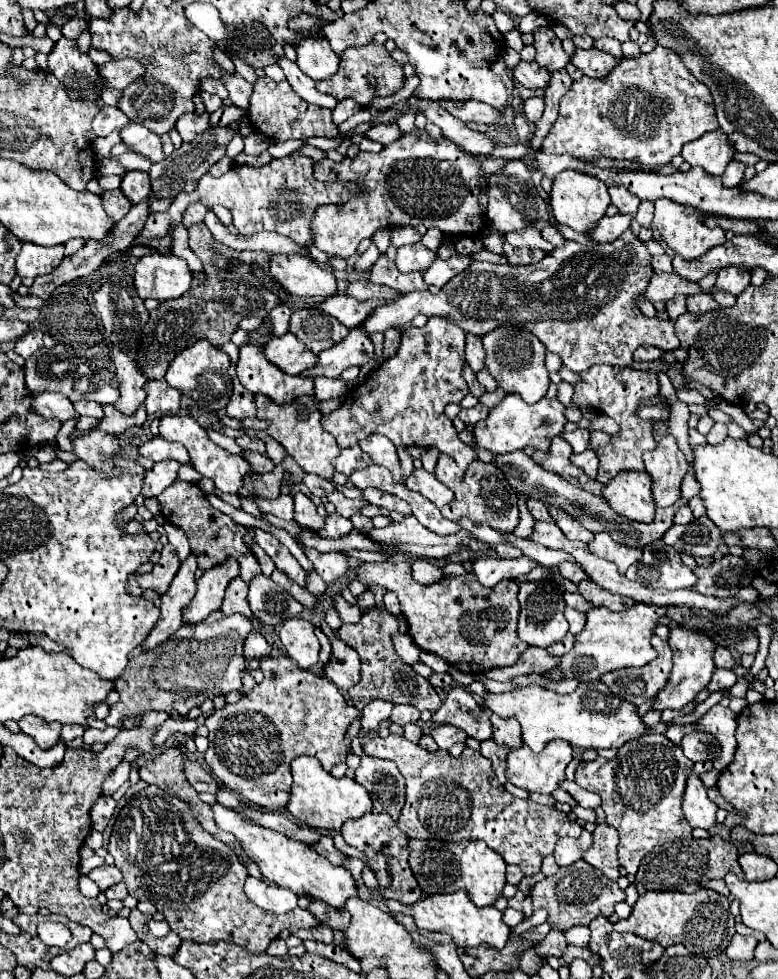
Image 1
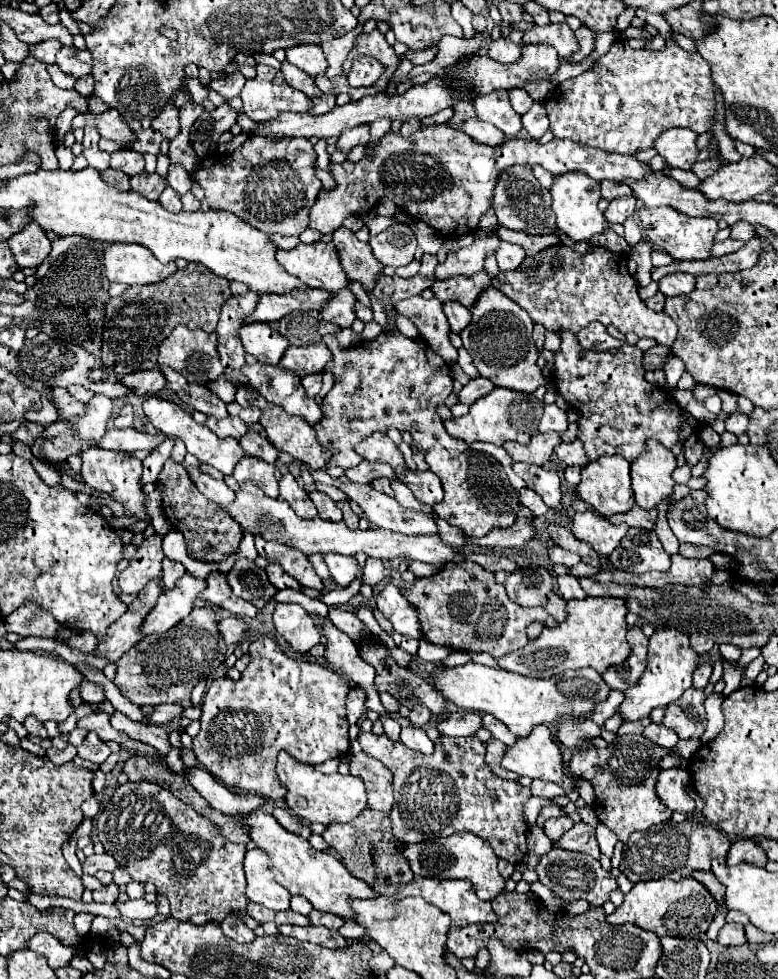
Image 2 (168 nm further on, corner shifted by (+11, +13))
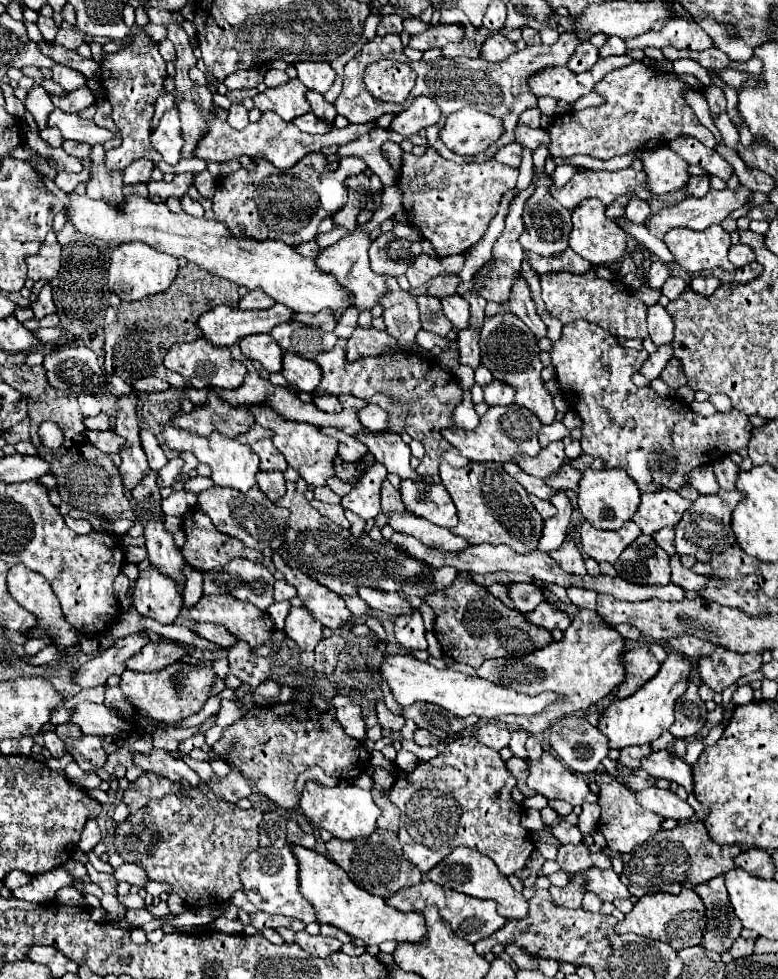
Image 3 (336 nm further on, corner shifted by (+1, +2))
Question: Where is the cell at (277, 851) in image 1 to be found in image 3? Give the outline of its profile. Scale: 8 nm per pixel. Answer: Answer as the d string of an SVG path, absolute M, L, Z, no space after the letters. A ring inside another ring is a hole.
M289 845L297 865L299 865L299 891L301 895L311 903L315 909L319 923L329 923L333 927L343 929L355 939L363 939L365 945L381 945L383 941L421 941L425 937L425 921L419 913L403 913L385 903L385 899L367 893L365 889L357 887L347 873L335 865L325 855L301 847L301 845Z

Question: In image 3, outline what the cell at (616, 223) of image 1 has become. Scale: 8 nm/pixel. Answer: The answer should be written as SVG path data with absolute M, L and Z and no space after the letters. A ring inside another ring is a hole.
M631 199L627 209L625 209L625 217L633 223L645 223L649 215L651 215L651 207L645 201L633 201Z

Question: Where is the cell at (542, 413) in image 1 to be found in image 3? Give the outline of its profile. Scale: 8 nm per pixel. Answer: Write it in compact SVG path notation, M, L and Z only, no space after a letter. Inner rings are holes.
M513 403L505 407L489 407L489 411L481 417L477 429L473 431L449 427L449 429L443 429L443 437L471 461L505 463L505 461L511 461L513 455L517 453L537 455L541 451L541 445L537 441L539 429L541 429L541 421L537 419L537 415L531 413L527 407Z

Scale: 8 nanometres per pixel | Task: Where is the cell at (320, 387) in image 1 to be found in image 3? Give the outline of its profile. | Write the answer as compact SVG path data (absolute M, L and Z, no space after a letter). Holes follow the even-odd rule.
M313 395L313 405L321 411L327 411L327 413L339 413L343 409L341 403L331 395Z

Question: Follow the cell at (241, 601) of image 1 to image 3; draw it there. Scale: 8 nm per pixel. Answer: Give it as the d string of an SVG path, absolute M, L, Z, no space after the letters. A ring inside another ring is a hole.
M203 595L199 603L191 607L191 619L197 623L223 625L251 647L263 645L275 631L273 621L265 611L259 611L251 603L239 601L231 595Z

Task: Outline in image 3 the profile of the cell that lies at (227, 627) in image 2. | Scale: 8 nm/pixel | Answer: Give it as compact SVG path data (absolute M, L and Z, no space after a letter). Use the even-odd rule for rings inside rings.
M199 623L199 625L195 625L195 629L193 629L199 637L203 637L203 639L207 639L207 641L213 641L213 643L217 643L217 645L221 645L221 647L229 647L229 645L235 645L235 635L231 635L223 625L211 625L211 623Z

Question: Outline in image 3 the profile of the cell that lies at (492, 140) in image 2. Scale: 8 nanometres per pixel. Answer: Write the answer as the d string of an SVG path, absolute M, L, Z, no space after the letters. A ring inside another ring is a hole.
M509 143L505 147L501 147L495 153L495 159L499 163L505 163L509 167L519 167L521 165L521 145L519 143Z

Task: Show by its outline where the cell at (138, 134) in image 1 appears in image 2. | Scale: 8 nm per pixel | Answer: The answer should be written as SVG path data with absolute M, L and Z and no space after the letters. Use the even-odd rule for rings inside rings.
M115 108L105 110L103 114L91 114L91 112L87 112L87 118L89 118L87 122L91 126L95 126L103 138L115 140L121 146L127 146L133 140L131 128L127 126L127 122L123 120L123 116Z

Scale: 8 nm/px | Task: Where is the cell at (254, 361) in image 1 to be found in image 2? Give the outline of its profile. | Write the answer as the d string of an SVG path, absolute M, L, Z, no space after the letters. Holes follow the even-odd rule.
M265 364L245 366L241 372L267 402L281 406L289 414L305 418L305 422L309 422L311 426L315 426L323 418L317 402L305 396L301 378L297 374L281 370L279 366L265 366Z

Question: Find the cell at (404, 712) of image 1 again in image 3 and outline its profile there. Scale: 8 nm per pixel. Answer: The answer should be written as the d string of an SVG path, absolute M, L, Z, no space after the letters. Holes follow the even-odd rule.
M383 699L377 701L375 711L377 711L377 721L379 721L379 725L381 725L383 729L387 729L387 731L401 731L401 727L405 725L405 719L403 719L401 715L395 715L393 711L389 711Z

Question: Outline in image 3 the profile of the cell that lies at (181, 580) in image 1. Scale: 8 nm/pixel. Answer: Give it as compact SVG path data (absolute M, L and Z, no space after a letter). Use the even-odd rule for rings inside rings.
M139 631L133 635L127 635L123 639L117 639L113 647L101 651L97 657L83 663L75 675L75 681L81 687L97 687L105 685L109 675L121 675L125 671L125 661L137 653L147 643L147 633Z

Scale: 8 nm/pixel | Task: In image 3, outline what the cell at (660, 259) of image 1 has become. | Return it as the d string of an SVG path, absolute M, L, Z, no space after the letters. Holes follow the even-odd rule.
M587 199L581 201L575 209L573 209L573 229L571 229L571 239L569 239L569 247L579 253L583 259L591 261L593 265L611 265L615 261L619 261L625 253L627 253L627 235L625 231L605 215L607 205L603 205L603 201L599 199Z

